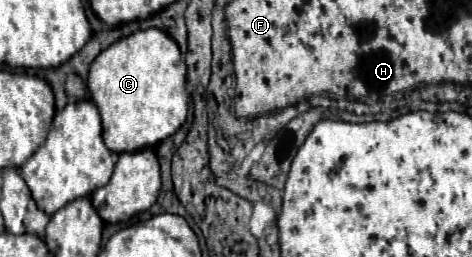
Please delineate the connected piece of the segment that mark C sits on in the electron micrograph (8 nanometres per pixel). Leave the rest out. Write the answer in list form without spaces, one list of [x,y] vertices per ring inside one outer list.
[[[158,28],[138,30],[100,52],[90,66],[88,90],[100,110],[104,144],[116,154],[156,148],[186,120],[186,62],[178,44]]]

